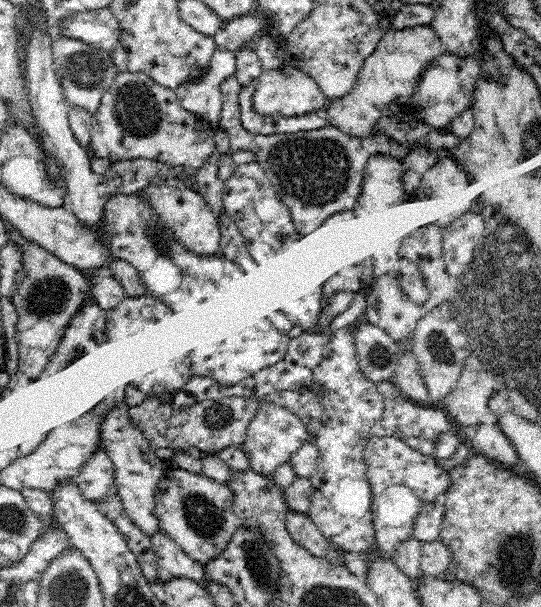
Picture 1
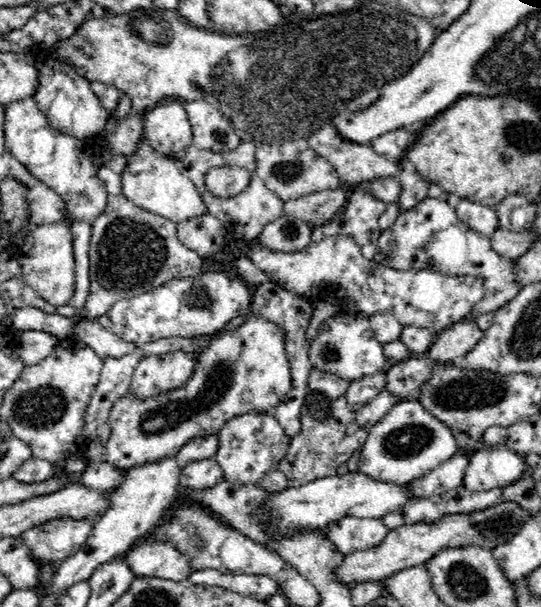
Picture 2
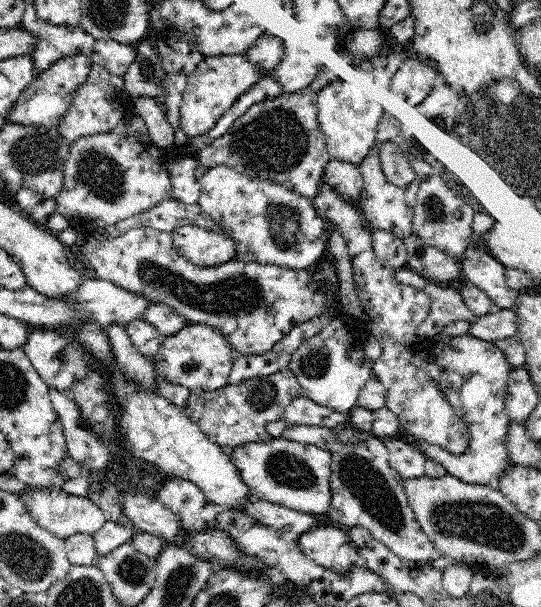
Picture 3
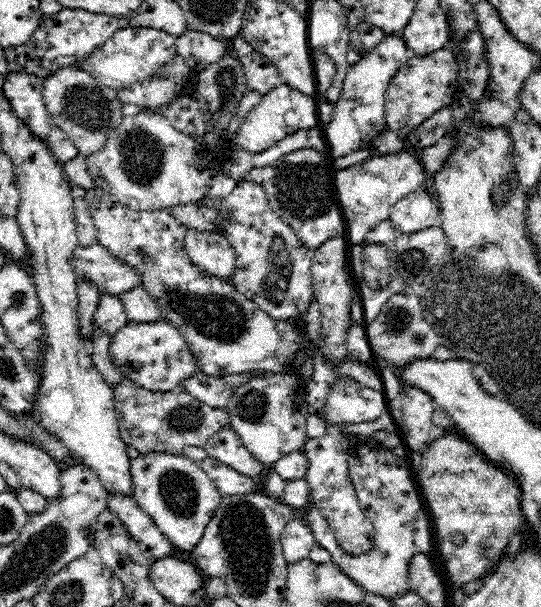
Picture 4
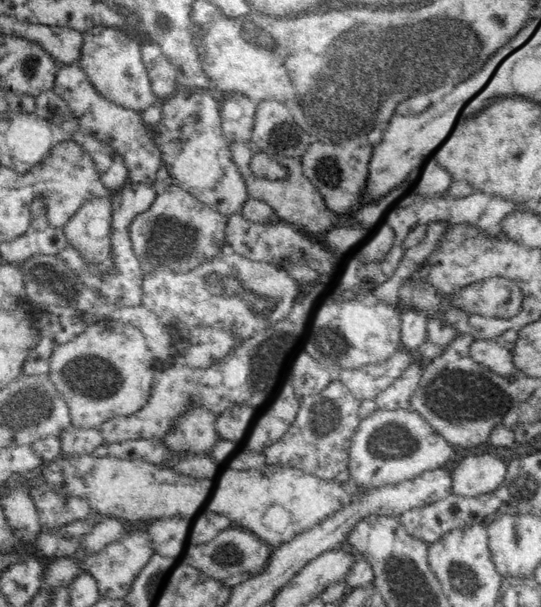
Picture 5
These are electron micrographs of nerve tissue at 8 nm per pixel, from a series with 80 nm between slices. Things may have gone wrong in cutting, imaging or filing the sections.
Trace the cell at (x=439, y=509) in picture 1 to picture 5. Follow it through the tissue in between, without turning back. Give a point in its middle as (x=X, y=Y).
(x=522, y=226)

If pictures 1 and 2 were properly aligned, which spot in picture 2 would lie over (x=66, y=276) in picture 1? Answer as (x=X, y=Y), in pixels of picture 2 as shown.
(x=177, y=512)

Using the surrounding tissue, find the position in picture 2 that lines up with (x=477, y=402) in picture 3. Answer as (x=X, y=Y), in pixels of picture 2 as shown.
(x=458, y=255)

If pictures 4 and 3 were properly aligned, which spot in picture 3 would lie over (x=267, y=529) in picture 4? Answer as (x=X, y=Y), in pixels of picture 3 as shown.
(x=376, y=466)

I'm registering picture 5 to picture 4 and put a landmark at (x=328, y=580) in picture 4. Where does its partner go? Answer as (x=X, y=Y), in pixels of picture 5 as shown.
(x=534, y=334)

